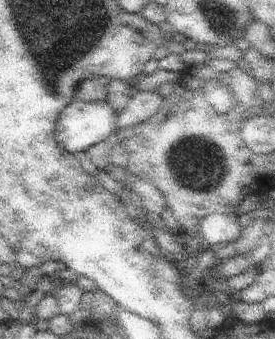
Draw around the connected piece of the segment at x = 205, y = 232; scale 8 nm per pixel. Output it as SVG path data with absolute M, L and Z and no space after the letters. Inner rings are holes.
M211 213L201 219L198 235L202 237L211 247L218 247L229 242L237 241L243 233L244 227L239 225L235 213L221 214Z

